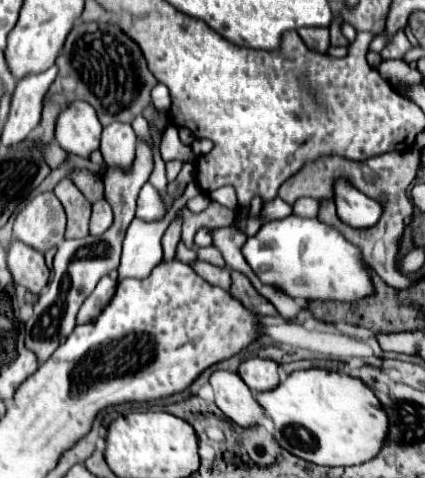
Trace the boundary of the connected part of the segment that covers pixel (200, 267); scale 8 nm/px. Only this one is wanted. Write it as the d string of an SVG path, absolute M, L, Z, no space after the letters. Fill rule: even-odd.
M196 261L192 267L194 267L194 271L196 271L200 277L204 277L208 283L222 287L224 291L230 291L230 283L232 283L232 281L230 281L230 275L228 275L228 269L226 269L226 267L214 267L214 265L204 263L204 261Z

